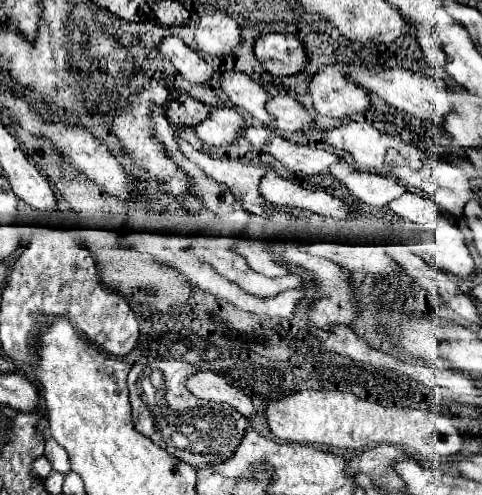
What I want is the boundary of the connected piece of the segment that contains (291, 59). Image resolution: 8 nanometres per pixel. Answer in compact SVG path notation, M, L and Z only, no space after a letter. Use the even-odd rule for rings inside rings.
M260 34L254 52L272 76L294 76L306 70L308 54L294 34Z

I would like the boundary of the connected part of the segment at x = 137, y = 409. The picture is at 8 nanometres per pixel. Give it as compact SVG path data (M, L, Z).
M152 360L146 366L136 364L132 372L128 374L128 388L130 388L130 404L132 404L132 422L134 428L150 438L154 444L164 448L168 454L188 462L194 468L210 468L212 464L224 462L226 458L232 456L232 452L238 448L242 442L242 436L248 428L248 418L242 414L230 410L228 406L220 406L214 402L204 402L196 396L192 396L186 388L184 382L188 376L198 372L196 366L180 360Z

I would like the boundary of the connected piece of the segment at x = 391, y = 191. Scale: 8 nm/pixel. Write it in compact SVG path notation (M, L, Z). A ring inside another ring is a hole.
M344 160L332 166L332 176L346 184L356 198L378 208L388 206L392 200L400 198L406 192L406 188L400 186L396 180L368 172L354 172Z

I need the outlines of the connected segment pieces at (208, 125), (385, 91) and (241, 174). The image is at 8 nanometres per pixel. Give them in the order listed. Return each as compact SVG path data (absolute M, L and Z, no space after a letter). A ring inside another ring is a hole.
M212 108L210 110L210 118L200 122L194 130L196 130L196 136L208 144L208 146L214 146L214 148L224 148L224 146L232 146L238 136L242 134L246 122L244 118L236 112L236 110L230 110L230 108ZM202 132L214 132L216 136L204 136Z
M344 66L346 70L346 76L364 86L370 94L378 94L380 98L384 98L388 104L392 104L394 108L398 110L404 110L406 114L410 116L416 116L416 118L422 118L422 120L430 120L436 128L444 124L448 112L454 110L452 102L448 102L448 90L446 90L446 84L442 80L436 80L436 78L430 78L426 74L416 74L416 72L410 72L410 70L404 70L404 68L376 68L376 70L370 70L370 68L364 68L364 66Z
M176 138L176 140L182 148L182 152L194 164L198 164L210 178L226 184L246 210L250 210L250 212L256 210L256 214L270 220L270 214L266 212L268 200L258 190L260 178L264 178L264 168L254 166L254 164L242 164L240 160L216 160L216 158L210 158L208 154L194 150L182 138Z

